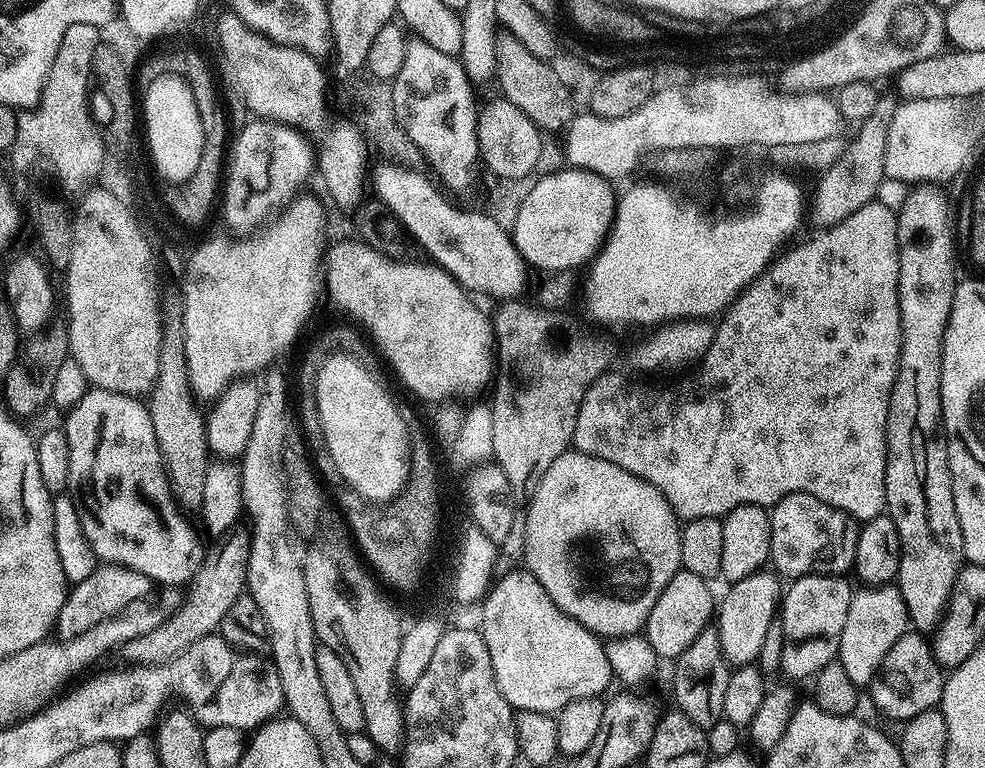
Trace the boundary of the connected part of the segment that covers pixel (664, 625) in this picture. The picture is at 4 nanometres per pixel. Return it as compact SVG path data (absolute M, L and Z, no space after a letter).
M683 570L674 574L670 582L666 582L666 590L658 594L658 602L654 602L654 610L650 610L648 621L644 623L642 632L647 637L650 646L655 650L657 657L675 661L682 655L686 646L702 634L704 628L709 627L714 616L714 596L709 581L698 578L698 574L690 574Z

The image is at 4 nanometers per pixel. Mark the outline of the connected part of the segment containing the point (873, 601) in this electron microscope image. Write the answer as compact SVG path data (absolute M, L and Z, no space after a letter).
M864 586L853 591L850 610L846 610L846 622L842 626L842 642L838 642L838 659L856 688L864 690L871 685L886 654L890 654L890 646L894 646L909 628L908 611L899 588Z

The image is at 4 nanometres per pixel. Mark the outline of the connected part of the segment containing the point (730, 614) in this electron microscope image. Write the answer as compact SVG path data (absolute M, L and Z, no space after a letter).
M761 570L746 578L729 583L728 593L719 597L718 611L714 616L714 627L722 642L722 654L729 665L739 666L756 662L759 650L766 639L766 630L770 630L778 620L778 609L782 604L781 577L772 570Z

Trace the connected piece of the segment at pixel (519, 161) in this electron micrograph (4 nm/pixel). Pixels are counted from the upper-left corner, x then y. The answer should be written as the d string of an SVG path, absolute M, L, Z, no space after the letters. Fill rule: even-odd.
M503 98L495 99L485 109L483 107L476 117L476 133L483 167L488 167L487 171L491 175L502 178L522 179L531 176L537 171L545 137L536 124L530 122L530 118L522 114L522 110L518 110L518 106Z

